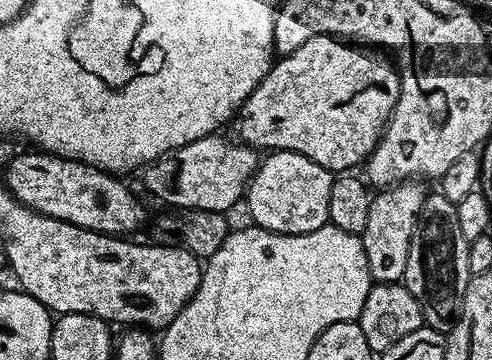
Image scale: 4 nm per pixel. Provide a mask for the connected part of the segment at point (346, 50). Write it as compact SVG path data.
M320 34L299 44L295 52L274 61L267 76L263 76L255 92L247 96L247 100L237 111L231 127L238 134L234 135L244 145L252 146L258 151L290 150L307 156L334 174L349 172L360 167L377 147L377 141L385 131L389 117L393 115L400 91L401 77L397 74L396 65L384 53L350 44L334 38L332 34Z

